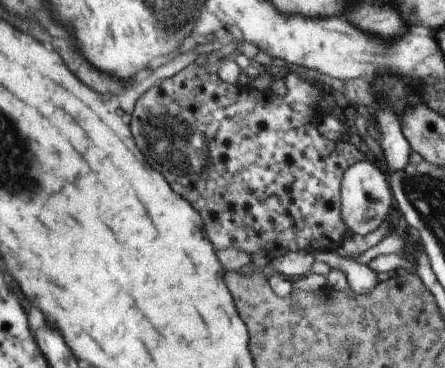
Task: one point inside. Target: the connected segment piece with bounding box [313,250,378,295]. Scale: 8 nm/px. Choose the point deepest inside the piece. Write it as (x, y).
(360, 279)

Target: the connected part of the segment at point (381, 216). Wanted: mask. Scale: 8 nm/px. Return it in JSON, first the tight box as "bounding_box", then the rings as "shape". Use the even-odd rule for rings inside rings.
{"bounding_box":[340,161,391,234],"shape":[[[357,161],[343,172],[340,182],[340,215],[350,234],[373,232],[391,213],[391,191],[385,177],[372,161]]]}

